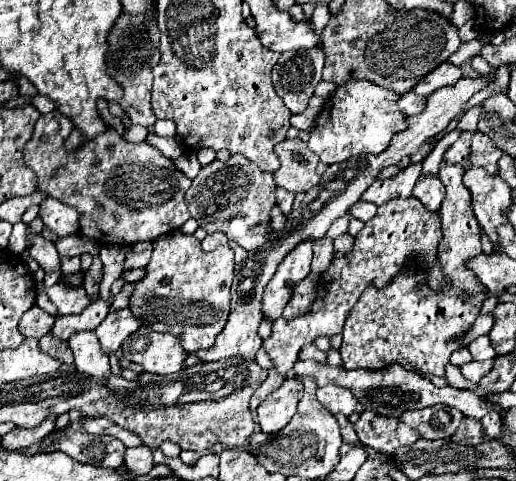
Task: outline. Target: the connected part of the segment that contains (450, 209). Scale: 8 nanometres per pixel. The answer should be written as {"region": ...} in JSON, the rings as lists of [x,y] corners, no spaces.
{"region":[[[441,162],[439,180],[445,184],[447,194],[439,210],[441,232],[443,232],[443,240],[439,244],[439,264],[443,264],[443,272],[447,272],[449,280],[447,284],[455,284],[455,288],[467,288],[467,292],[471,292],[471,288],[485,288],[475,280],[475,276],[471,276],[471,272],[467,272],[467,268],[463,268],[463,260],[467,260],[467,256],[475,256],[475,252],[481,250],[481,238],[479,238],[481,228],[471,212],[471,194],[467,192],[461,178],[463,178],[461,164]]]}

